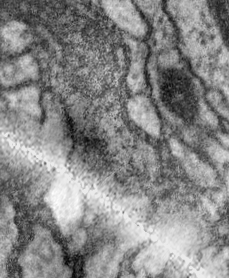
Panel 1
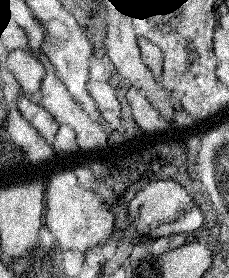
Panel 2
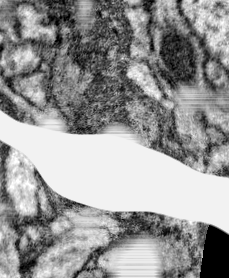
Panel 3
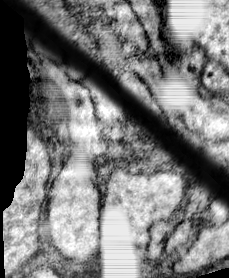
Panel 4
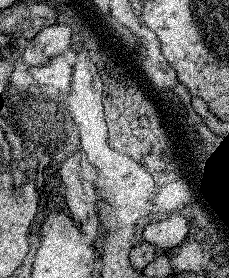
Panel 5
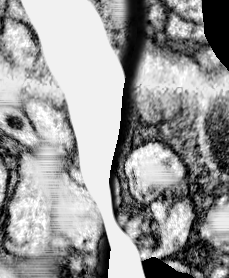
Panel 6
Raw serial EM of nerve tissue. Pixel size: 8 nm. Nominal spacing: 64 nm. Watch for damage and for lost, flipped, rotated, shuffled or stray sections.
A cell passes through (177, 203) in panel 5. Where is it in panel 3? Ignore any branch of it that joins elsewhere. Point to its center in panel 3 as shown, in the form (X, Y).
(51, 272)

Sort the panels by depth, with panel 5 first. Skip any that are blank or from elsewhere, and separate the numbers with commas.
5, 1, 3, 4, 6, 2

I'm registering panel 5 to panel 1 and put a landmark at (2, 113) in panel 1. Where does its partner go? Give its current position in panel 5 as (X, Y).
(37, 93)

